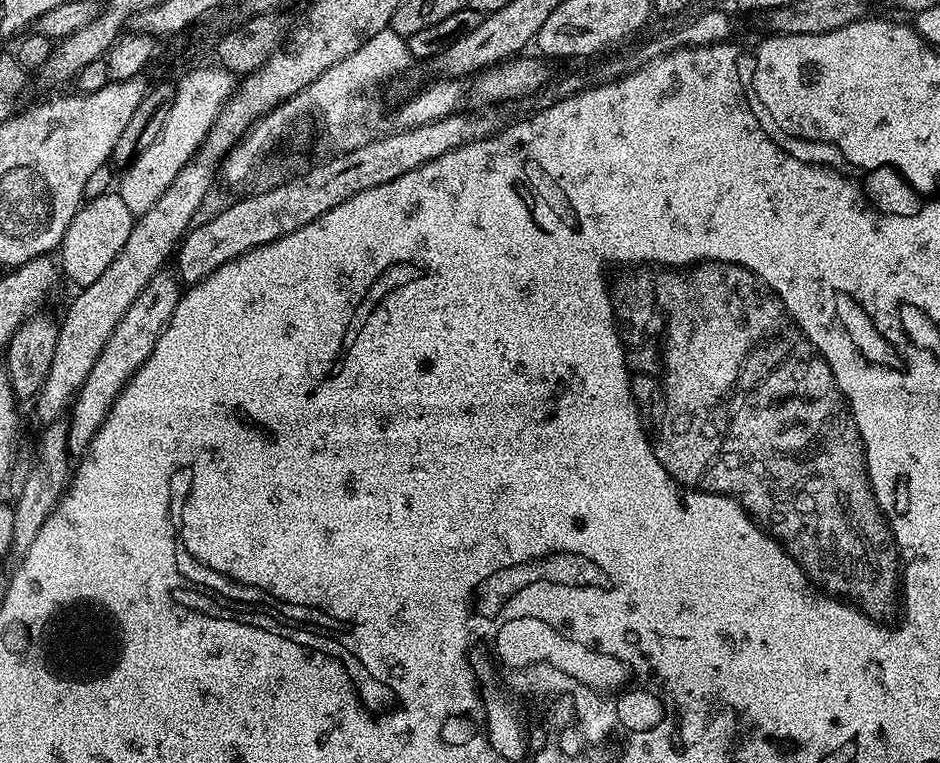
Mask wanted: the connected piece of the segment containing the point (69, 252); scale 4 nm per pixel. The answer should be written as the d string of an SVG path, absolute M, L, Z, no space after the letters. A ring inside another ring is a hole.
M109 190L98 198L84 200L74 214L58 249L58 264L63 275L67 279L69 276L76 286L94 282L94 278L99 278L102 270L114 262L114 257L118 250L122 250L126 238L130 238L133 219L126 202L122 202L119 191Z

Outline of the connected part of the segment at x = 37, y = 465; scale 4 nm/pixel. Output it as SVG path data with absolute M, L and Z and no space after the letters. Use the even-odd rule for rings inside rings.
M62 418L53 420L48 425L45 425L42 431L44 432L38 440L36 454L30 462L28 477L26 477L22 496L15 499L13 503L14 531L4 562L10 570L16 569L25 556L26 551L30 550L30 545L34 542L34 538L37 537L42 523L46 520L49 513L59 504L59 500L67 487L70 476L70 464L68 468L70 453L68 450L67 421Z

